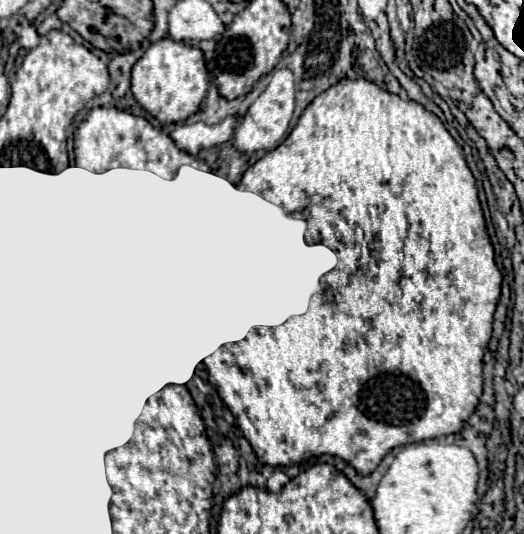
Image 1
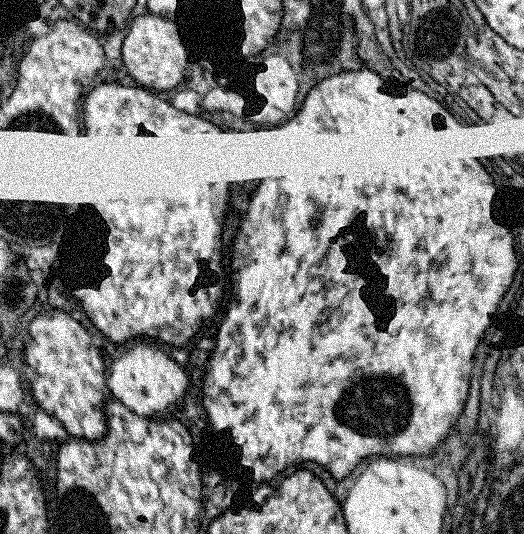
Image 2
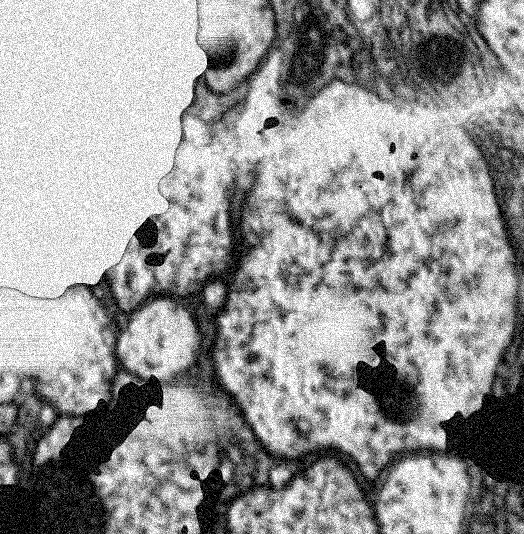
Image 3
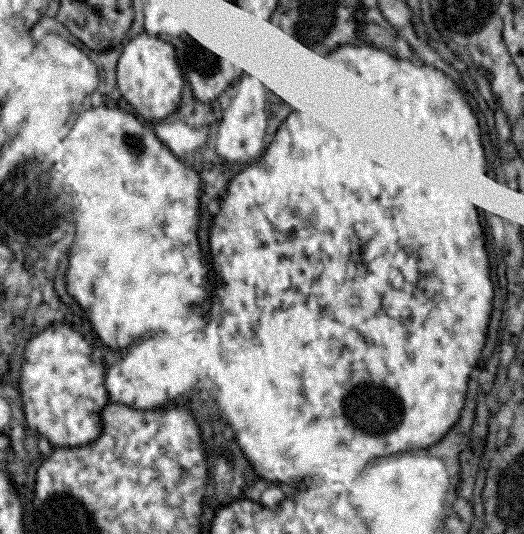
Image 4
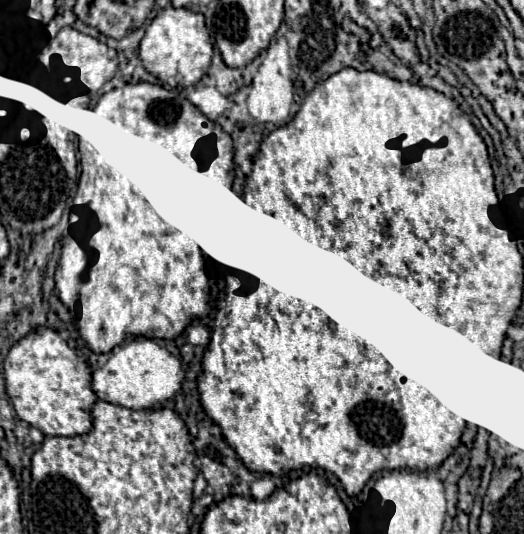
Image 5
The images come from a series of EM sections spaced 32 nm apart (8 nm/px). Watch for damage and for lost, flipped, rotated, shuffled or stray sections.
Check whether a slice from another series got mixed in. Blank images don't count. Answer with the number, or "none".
none

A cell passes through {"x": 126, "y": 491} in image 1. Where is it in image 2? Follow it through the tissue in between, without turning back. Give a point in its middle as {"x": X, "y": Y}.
{"x": 130, "y": 526}

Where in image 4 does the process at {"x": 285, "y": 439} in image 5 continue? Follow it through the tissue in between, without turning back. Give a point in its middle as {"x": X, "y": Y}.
{"x": 353, "y": 297}

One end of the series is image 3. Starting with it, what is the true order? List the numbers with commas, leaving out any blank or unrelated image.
3, 5, 4, 1, 2

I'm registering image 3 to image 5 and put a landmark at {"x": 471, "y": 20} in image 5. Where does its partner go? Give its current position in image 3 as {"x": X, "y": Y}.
{"x": 440, "y": 44}

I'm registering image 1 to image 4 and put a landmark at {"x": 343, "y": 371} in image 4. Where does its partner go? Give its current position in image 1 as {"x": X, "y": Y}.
{"x": 361, "y": 366}

